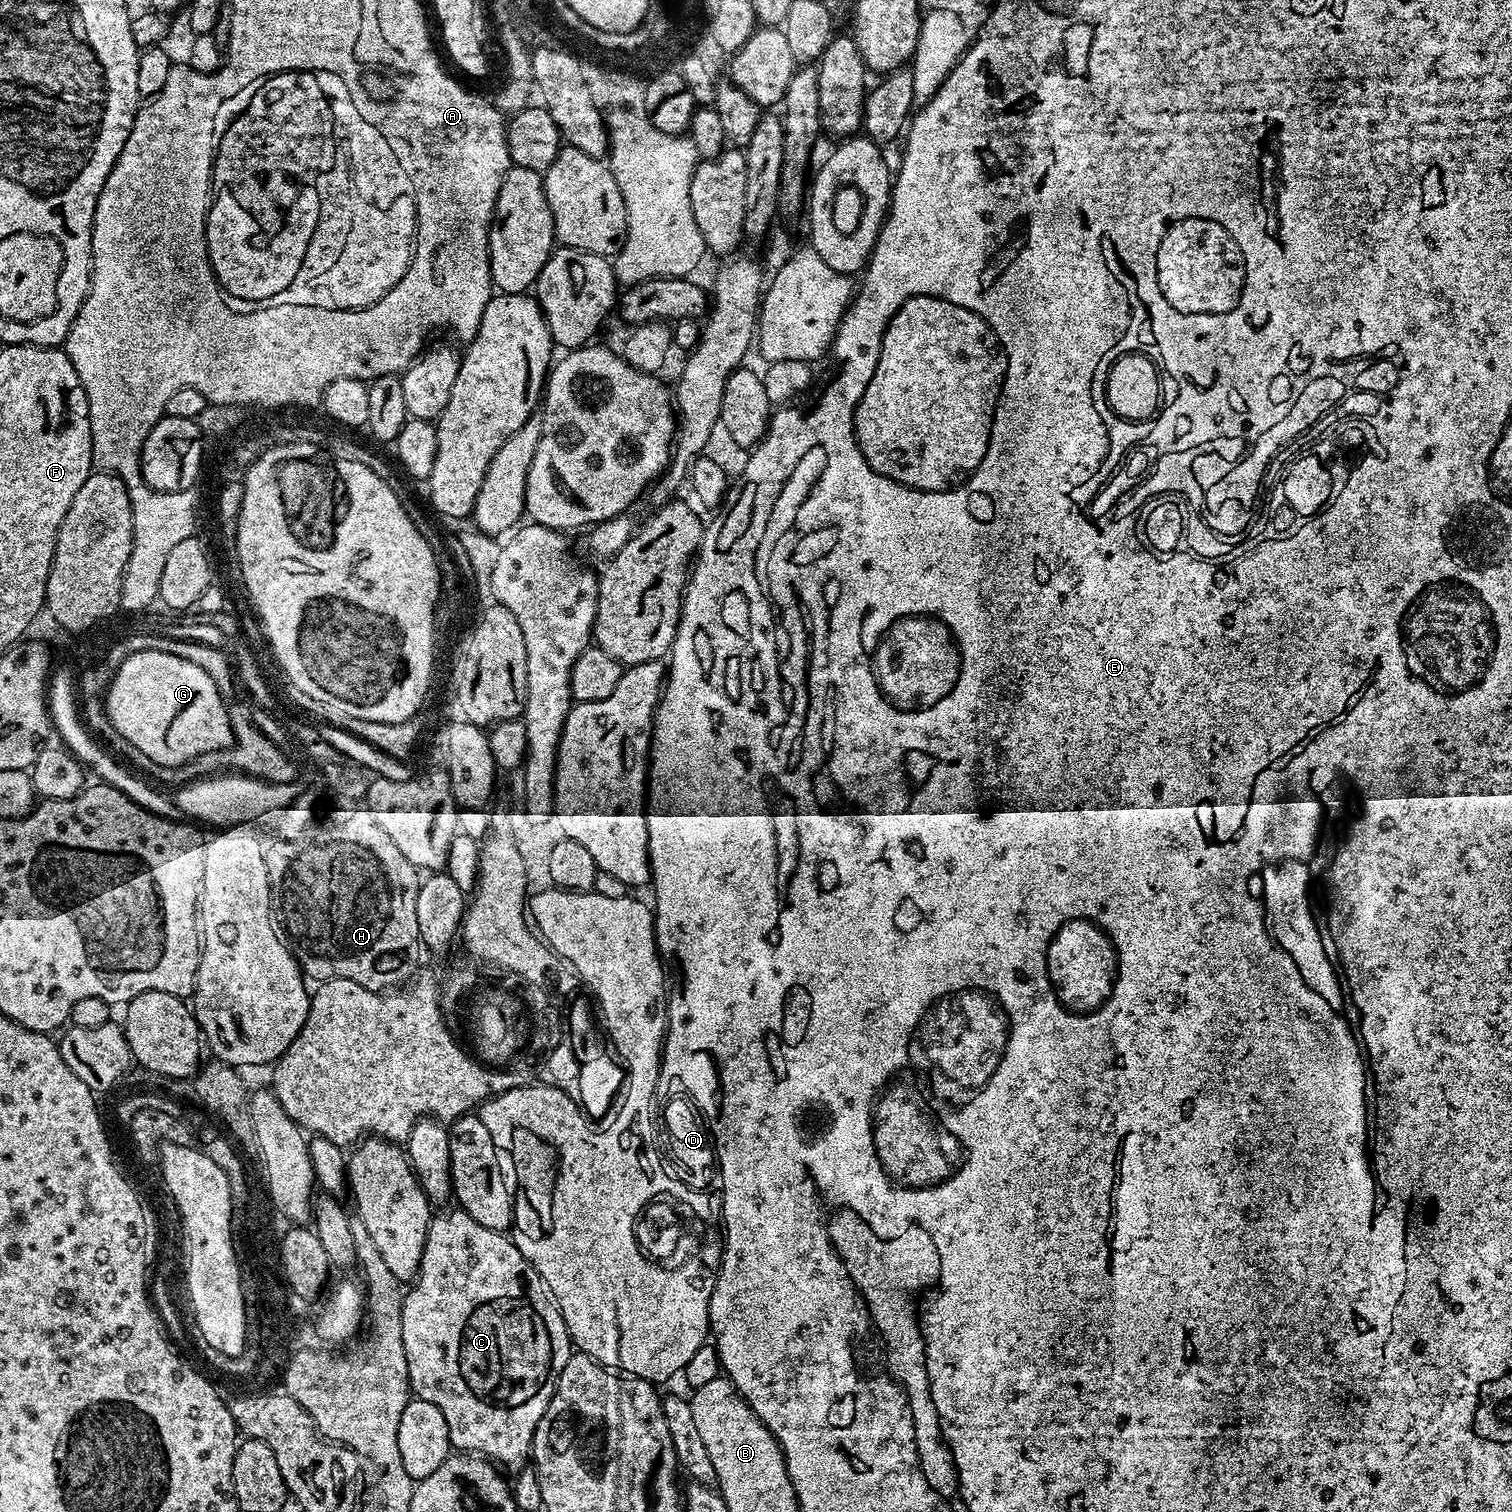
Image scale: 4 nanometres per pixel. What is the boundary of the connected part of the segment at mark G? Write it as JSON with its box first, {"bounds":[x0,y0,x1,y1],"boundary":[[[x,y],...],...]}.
{"bounds":[104,650,232,766],"boundary":[[[158,650],[130,652],[114,672],[104,697],[104,709],[114,730],[162,766],[179,766],[203,752],[218,750],[232,744],[229,705],[221,696],[214,678],[192,662],[187,655],[158,654]]]}

